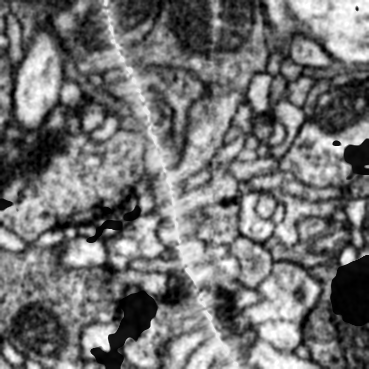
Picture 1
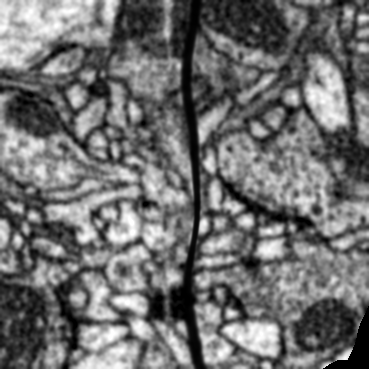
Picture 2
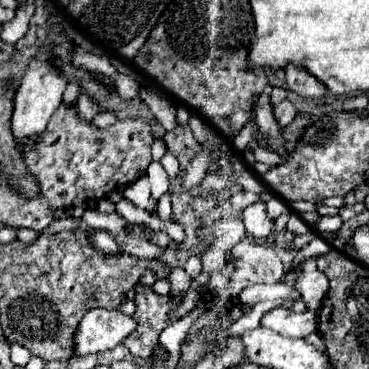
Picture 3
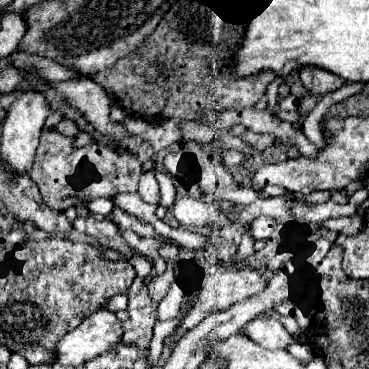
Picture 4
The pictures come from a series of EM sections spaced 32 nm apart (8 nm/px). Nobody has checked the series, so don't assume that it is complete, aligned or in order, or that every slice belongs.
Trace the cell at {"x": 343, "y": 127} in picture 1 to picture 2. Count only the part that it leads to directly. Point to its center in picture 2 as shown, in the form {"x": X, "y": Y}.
{"x": 16, "y": 133}

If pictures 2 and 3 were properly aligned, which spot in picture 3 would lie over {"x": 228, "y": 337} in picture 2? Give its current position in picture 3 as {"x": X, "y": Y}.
{"x": 130, "y": 330}

